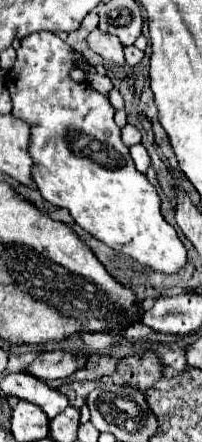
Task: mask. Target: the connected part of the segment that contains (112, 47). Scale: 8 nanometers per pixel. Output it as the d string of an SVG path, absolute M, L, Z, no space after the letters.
M98 28L90 32L88 36L88 46L100 54L106 62L114 62L114 64L124 64L124 52L122 52L122 44L116 36L110 36L110 34L104 34L100 32Z

